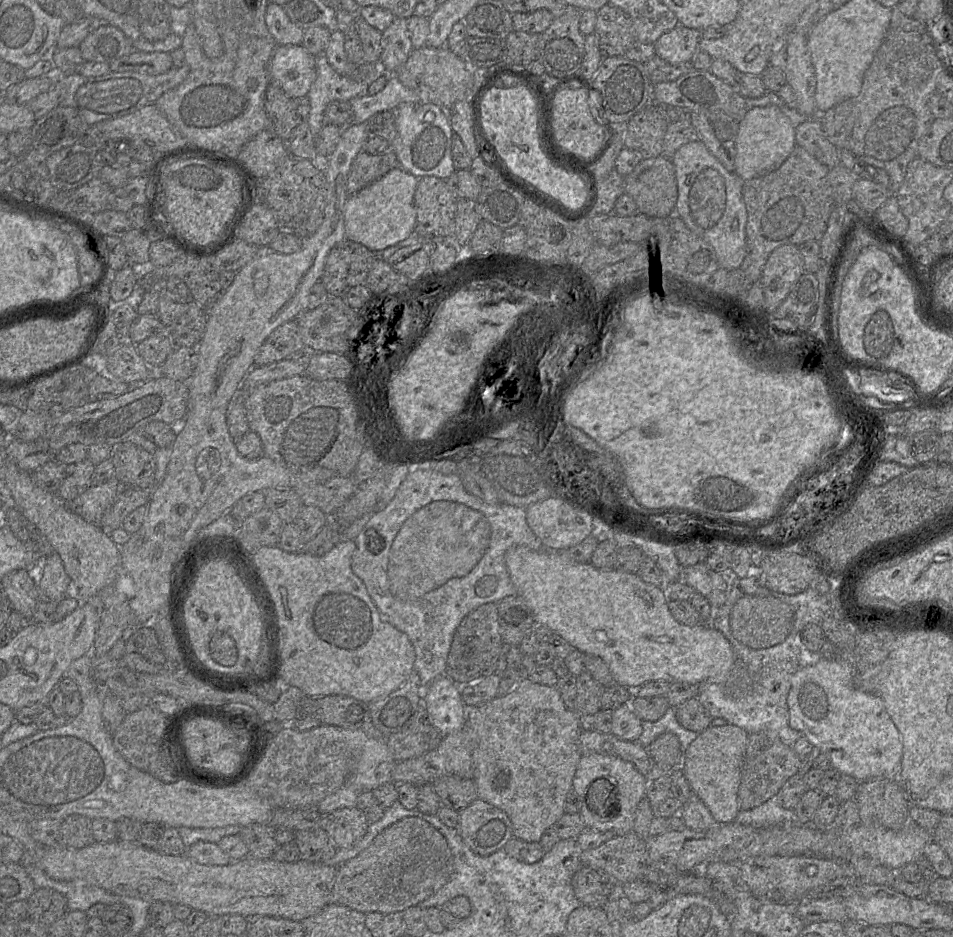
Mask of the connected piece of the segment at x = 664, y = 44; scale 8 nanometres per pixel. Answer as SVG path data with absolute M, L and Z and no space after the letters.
M678 24L654 43L655 54L673 65L690 64L699 42L700 31Z

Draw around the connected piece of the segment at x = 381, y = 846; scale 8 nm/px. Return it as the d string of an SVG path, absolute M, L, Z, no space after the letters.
M404 817L384 829L357 856L337 867L331 903L364 914L403 912L436 893L453 871L454 857L445 836L419 817Z

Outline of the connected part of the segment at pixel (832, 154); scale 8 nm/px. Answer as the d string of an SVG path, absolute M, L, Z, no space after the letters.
M819 118L807 119L797 126L795 141L797 146L804 148L829 169L840 165L838 149L824 136Z

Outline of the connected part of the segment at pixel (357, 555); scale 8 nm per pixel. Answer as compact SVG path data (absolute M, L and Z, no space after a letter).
M412 469L397 489L390 503L385 507L376 509L362 530L368 530L366 536L373 535L375 538L380 539L377 539L377 541L368 539L368 542L363 543L361 537L356 537L354 540L356 549L352 555L351 569L354 574L363 581L372 601L383 617L408 636L415 650L414 670L418 672L421 686L424 689L435 679L445 675L446 662L452 640L462 619L483 604L497 603L505 597L517 594L517 590L511 581L505 563L507 551L516 546L523 546L534 551L545 549L541 541L527 524L525 508L504 503L496 505L487 504L465 490L459 474L444 475L433 470Z

